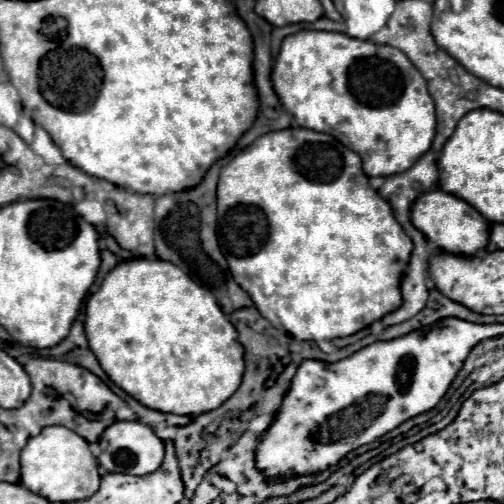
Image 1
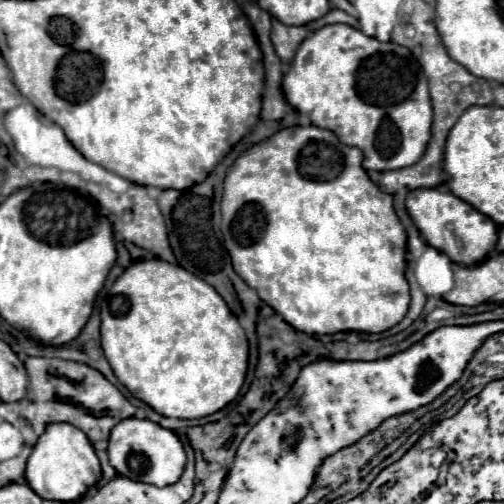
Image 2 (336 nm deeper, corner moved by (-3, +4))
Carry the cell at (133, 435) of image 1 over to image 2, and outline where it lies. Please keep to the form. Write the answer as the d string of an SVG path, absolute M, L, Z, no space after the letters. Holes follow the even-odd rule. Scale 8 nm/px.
M125 418L111 430L107 452L109 452L109 464L117 470L117 474L159 488L175 484L187 464L183 444L175 432L161 428L151 420L139 420L139 418Z

